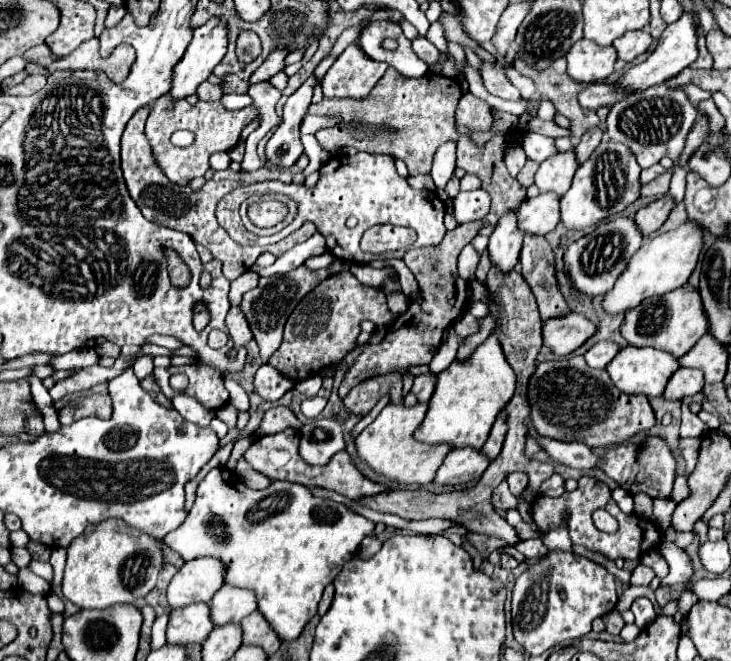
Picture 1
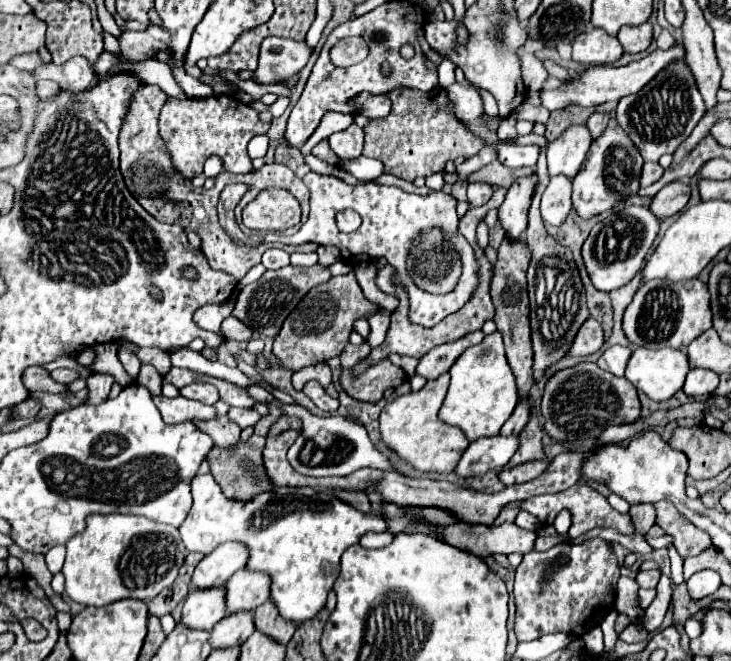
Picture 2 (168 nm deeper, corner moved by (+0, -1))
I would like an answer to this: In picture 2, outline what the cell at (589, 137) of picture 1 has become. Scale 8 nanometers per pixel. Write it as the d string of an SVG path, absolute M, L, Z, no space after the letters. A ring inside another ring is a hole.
M593 112L587 120L587 128L591 130L591 136L597 138L605 128L607 128L607 122L609 122L609 114L607 112Z

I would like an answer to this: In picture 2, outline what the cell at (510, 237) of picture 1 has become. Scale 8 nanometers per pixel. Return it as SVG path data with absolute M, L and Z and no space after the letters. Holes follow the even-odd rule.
M533 172L513 182L511 188L507 190L505 200L499 208L499 220L507 230L509 238L519 238L527 228L527 212L537 184L539 184L539 178L537 178L537 172Z

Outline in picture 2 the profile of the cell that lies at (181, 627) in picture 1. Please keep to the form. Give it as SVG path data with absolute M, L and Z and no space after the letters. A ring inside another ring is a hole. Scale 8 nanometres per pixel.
M225 588L191 590L183 604L181 624L193 630L213 630L213 626L225 616Z

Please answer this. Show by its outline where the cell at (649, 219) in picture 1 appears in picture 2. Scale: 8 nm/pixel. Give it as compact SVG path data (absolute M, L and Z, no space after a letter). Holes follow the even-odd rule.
M677 180L677 182L671 182L665 188L661 188L657 192L657 196L651 200L649 208L659 220L663 220L667 216L681 212L685 208L685 204L689 202L689 196L691 196L689 184L683 184Z

